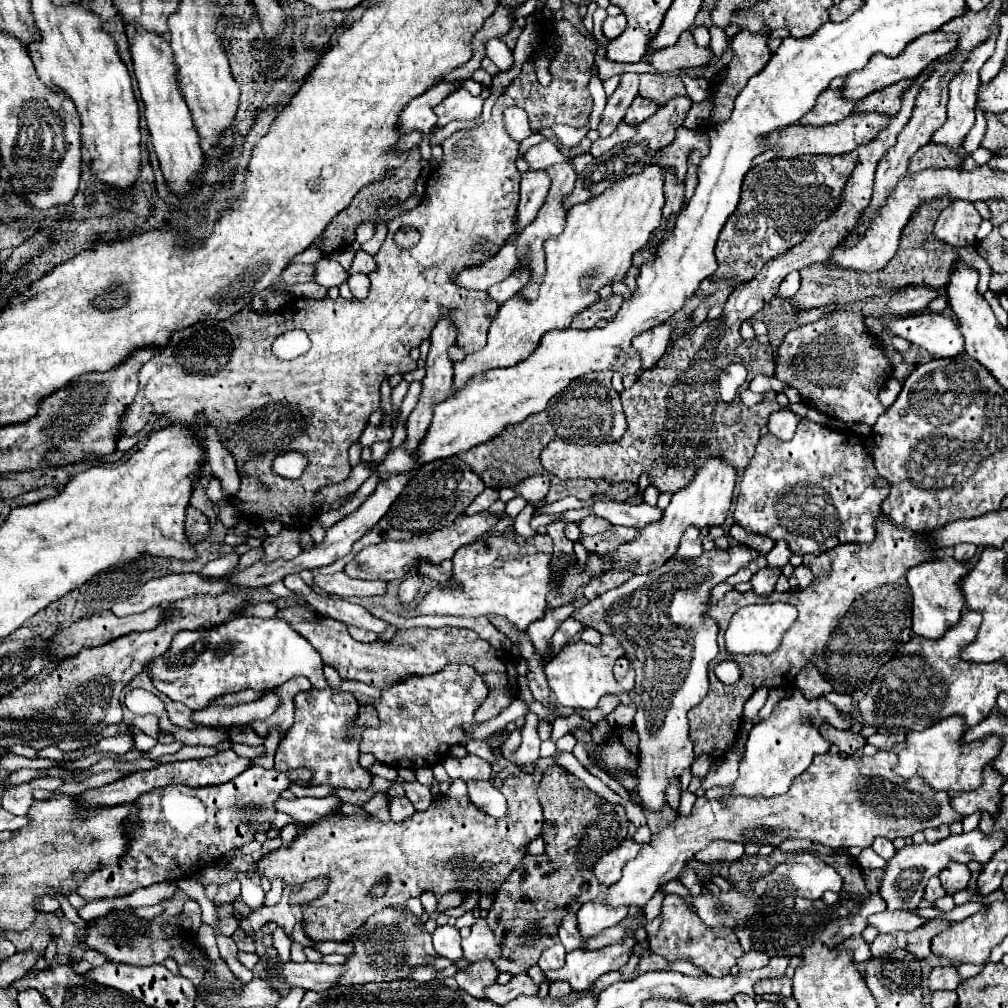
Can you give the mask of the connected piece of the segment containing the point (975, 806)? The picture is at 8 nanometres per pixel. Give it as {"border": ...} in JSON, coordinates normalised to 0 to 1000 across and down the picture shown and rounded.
{"border":[[[977,760],[975,762],[975,778],[965,786],[955,786],[953,790],[945,790],[943,802],[953,812],[957,812],[965,806],[981,806],[981,808],[989,810],[991,798],[993,798],[993,792],[995,792],[991,788],[991,782],[993,782],[995,776],[997,776],[997,772],[989,764]]]}

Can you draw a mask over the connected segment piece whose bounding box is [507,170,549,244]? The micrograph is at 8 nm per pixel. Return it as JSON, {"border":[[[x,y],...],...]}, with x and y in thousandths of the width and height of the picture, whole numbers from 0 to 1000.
{"border":[[[523,169],[517,175],[517,198],[515,198],[515,204],[513,204],[511,232],[503,240],[509,240],[511,242],[513,234],[517,232],[517,228],[527,218],[531,218],[533,208],[537,206],[541,194],[543,194],[543,188],[545,188],[545,175],[541,173],[541,169],[533,169],[533,171]]]}

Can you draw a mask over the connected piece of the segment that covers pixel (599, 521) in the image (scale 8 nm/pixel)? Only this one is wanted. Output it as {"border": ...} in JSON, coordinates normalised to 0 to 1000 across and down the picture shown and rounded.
{"border":[[[582,512],[574,518],[574,524],[576,524],[576,530],[596,530],[600,528],[600,524],[604,524],[606,520],[598,514],[592,514],[592,512]]]}

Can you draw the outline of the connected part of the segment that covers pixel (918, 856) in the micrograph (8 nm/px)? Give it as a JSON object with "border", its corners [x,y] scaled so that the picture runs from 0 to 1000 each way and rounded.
{"border":[[[971,823],[959,825],[959,827],[951,827],[951,829],[939,829],[938,833],[930,835],[930,837],[902,837],[896,843],[890,843],[890,847],[886,849],[886,853],[880,855],[880,865],[874,873],[874,889],[880,895],[882,903],[904,903],[910,901],[912,893],[916,891],[916,883],[920,879],[920,873],[924,869],[934,867],[934,863],[941,857],[941,855],[955,855],[959,857],[961,853],[971,853],[971,855],[981,855],[983,849],[995,841],[995,837],[999,835],[997,827],[989,825],[985,829],[977,829]]]}

